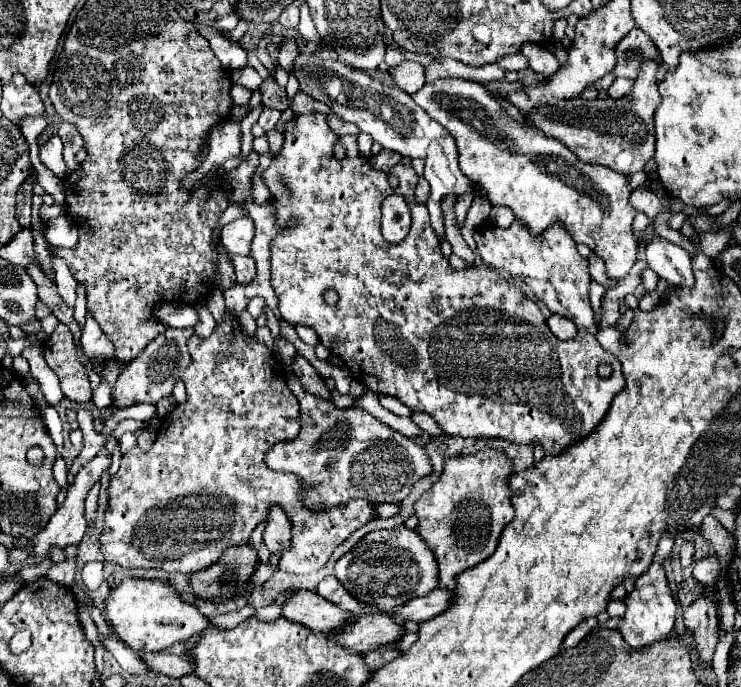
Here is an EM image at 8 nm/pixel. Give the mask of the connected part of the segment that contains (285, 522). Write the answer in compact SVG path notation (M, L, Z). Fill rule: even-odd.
M273 507L267 517L267 527L263 533L263 541L271 553L283 553L291 547L291 521L283 513L283 509Z

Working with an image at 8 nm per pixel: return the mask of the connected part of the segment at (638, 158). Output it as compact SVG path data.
M645 61L639 77L633 83L631 95L611 101L611 105L577 105L577 99L561 101L561 105L543 107L527 119L527 123L541 129L545 135L565 143L581 161L605 165L621 175L637 173L655 153L653 113L659 107L659 91L655 81L657 63Z

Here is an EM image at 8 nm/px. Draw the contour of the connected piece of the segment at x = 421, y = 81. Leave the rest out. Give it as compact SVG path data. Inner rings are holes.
M403 61L397 67L389 67L389 75L393 77L393 83L409 95L417 93L425 85L425 69L415 61Z

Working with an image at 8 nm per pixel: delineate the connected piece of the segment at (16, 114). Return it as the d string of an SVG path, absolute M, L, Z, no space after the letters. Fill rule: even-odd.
M17 73L9 83L3 85L1 111L7 119L19 123L23 115L43 115L45 107L35 85L27 83L27 79Z

